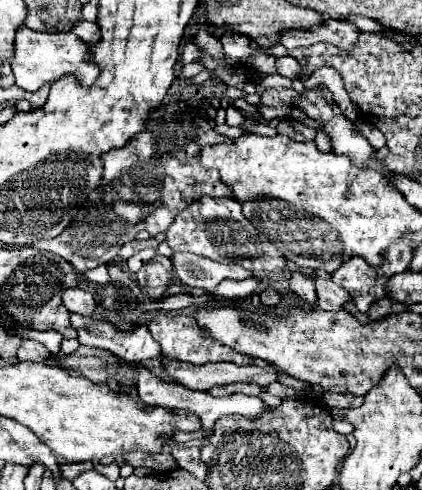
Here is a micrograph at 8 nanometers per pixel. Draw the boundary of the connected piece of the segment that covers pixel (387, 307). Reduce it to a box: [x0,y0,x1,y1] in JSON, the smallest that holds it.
[343,299,405,325]

